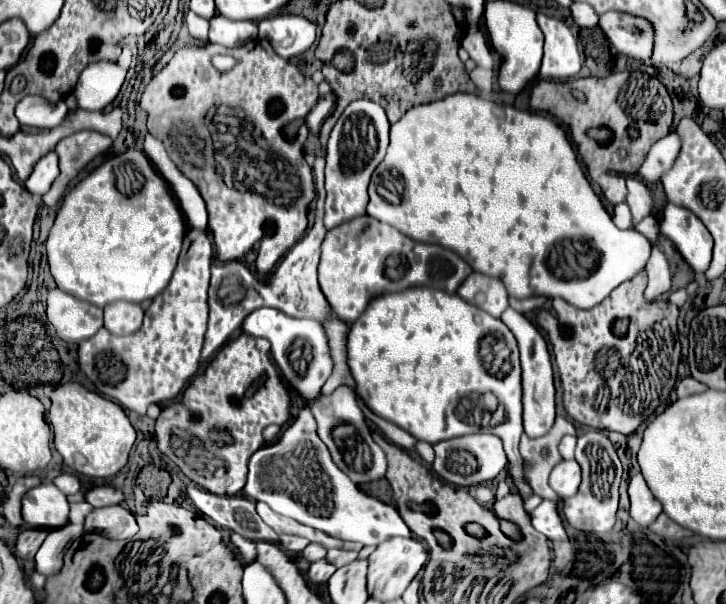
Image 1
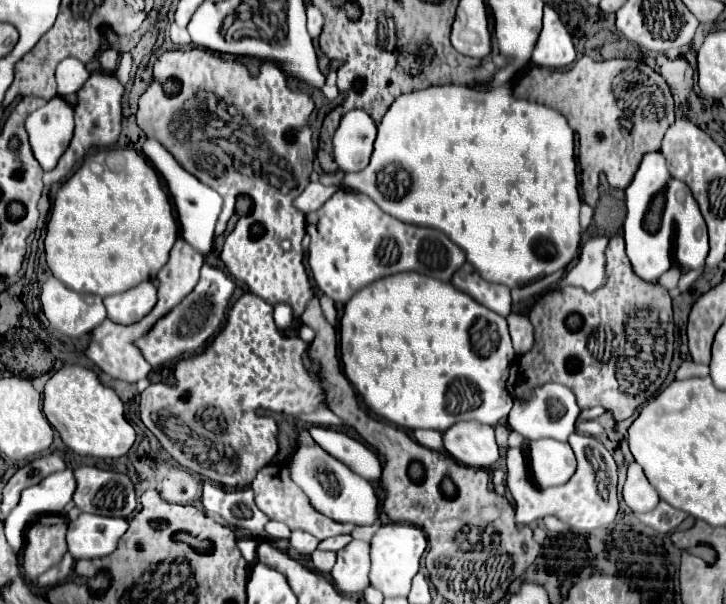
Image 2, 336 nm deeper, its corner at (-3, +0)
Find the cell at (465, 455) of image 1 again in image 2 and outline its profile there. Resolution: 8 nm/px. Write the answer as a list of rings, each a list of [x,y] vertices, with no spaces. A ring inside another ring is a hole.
[[[475,421],[455,423],[447,429],[443,433],[443,447],[457,463],[475,469],[493,467],[499,459],[493,427]]]

